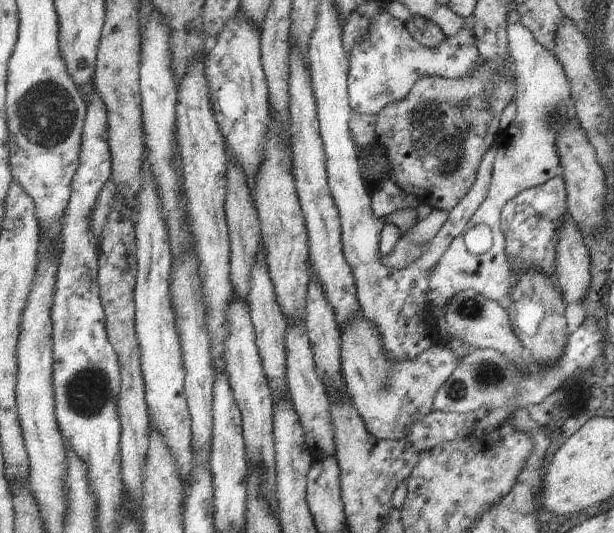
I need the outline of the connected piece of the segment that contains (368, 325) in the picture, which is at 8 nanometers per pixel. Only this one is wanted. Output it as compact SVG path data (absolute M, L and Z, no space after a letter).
M363 310L342 332L342 378L367 430L382 441L401 441L411 428L434 412L434 399L459 367L460 359L443 344L435 344L415 359L388 357L378 325Z

